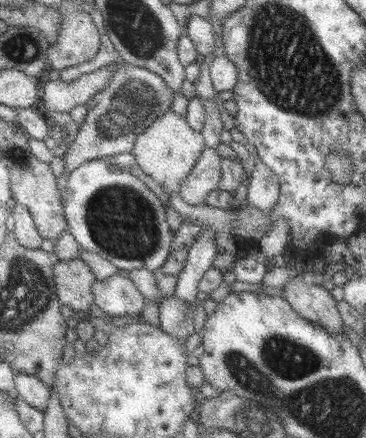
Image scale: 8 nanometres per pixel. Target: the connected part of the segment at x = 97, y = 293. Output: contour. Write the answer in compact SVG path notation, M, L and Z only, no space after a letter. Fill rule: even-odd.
M115 273L93 285L95 304L110 317L140 315L146 298L125 276Z

